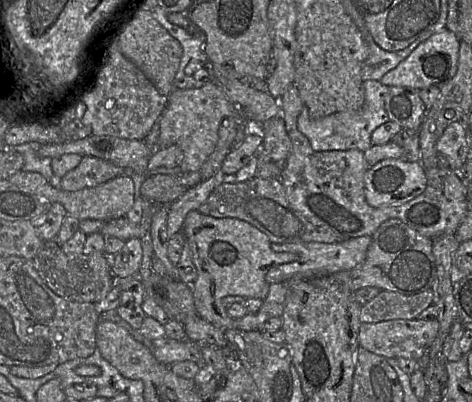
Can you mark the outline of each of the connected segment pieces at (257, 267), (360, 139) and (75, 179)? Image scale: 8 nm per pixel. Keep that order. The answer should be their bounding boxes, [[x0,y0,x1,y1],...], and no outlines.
[[181,210,298,329],[297,80,390,152],[59,156,123,192]]

